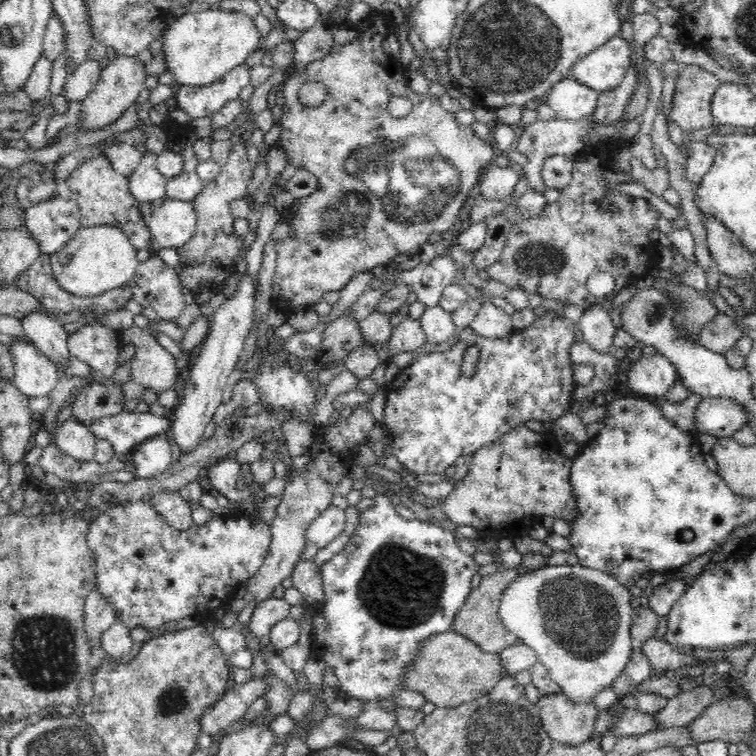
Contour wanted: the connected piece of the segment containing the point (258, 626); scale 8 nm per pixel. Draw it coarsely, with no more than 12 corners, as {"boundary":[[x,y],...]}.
{"boundary":[[271,597],[254,609],[248,625],[254,636],[269,635],[290,616],[292,605]]}

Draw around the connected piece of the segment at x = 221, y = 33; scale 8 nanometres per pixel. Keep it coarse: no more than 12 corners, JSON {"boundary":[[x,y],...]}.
{"boundary":[[194,9],[163,36],[184,86],[222,78],[260,47],[236,10]]}

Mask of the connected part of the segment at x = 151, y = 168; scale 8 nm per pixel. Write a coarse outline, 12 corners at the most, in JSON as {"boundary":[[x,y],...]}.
{"boundary":[[144,149],[129,176],[140,202],[167,196],[168,177],[158,171],[158,155]]}

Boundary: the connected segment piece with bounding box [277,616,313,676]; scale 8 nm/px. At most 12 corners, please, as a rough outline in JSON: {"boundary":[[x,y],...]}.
{"boundary":[[310,620],[298,621],[300,640],[277,651],[295,676],[313,656]]}

